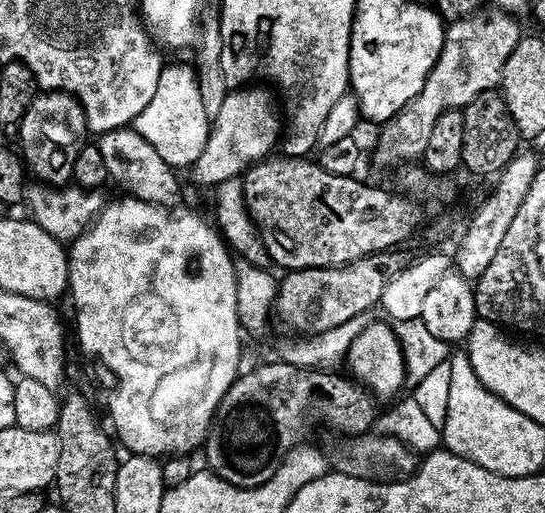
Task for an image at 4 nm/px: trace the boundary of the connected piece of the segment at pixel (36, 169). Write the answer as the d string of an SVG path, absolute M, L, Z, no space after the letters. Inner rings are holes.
M45 90L37 93L36 99L26 108L26 116L22 116L18 127L20 146L18 153L37 183L46 186L67 186L72 182L74 159L86 145L90 131L86 124L86 116L82 104L72 94L61 90Z

